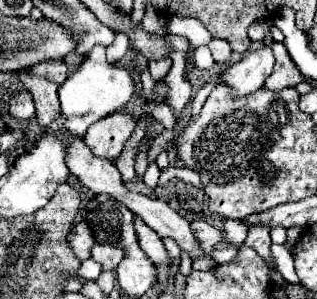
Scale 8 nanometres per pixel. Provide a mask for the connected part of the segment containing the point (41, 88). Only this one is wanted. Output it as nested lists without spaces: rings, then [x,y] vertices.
[[[27,69],[17,71],[17,77],[23,83],[23,87],[27,87],[33,93],[35,107],[37,107],[37,117],[35,119],[37,119],[39,127],[45,131],[45,127],[53,119],[57,119],[57,115],[61,115],[59,99],[57,99],[57,85],[49,79],[31,75]]]

